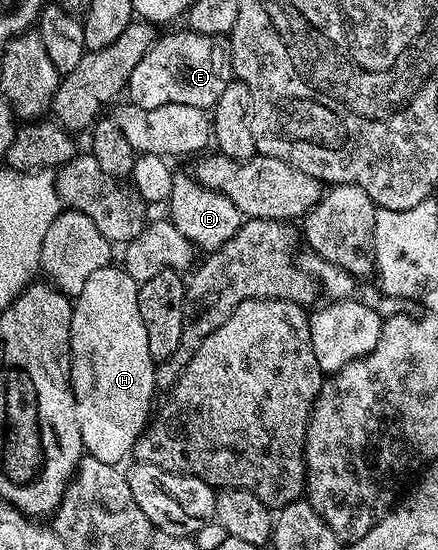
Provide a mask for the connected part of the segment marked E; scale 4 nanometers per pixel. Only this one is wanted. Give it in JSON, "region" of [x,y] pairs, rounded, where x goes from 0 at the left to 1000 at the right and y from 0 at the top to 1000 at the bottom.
{"region":[[[429,55],[386,58],[379,65],[361,64],[336,98],[317,105],[317,120],[299,127],[290,182],[320,196],[406,189],[477,200],[500,185],[500,171],[518,164],[530,144],[532,96],[507,67]]]}

